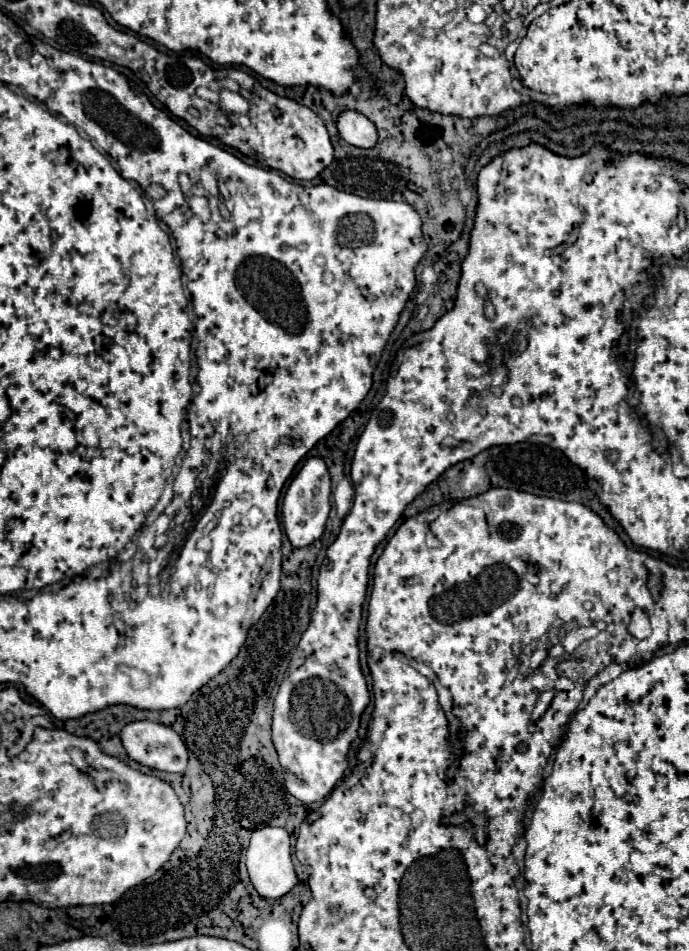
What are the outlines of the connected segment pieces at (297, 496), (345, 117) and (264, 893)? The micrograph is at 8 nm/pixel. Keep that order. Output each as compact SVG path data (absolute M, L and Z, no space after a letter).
M318 456L308 458L300 468L300 472L292 478L282 500L282 524L294 548L304 548L324 534L326 520L330 514L330 494L332 494L332 482L326 462Z
M346 110L338 118L338 132L344 142L356 148L374 148L378 142L378 134L374 134L374 124L368 118L358 118L352 110Z
M264 826L264 828L252 832L248 854L246 854L246 868L248 868L250 880L256 888L256 892L262 898L278 900L298 884L290 852L292 852L290 836L282 836L282 832L272 832L272 826Z

